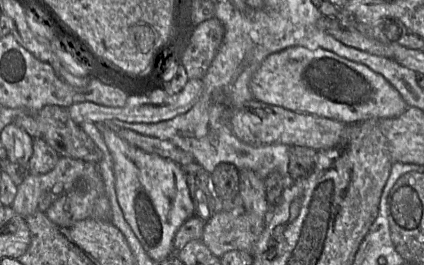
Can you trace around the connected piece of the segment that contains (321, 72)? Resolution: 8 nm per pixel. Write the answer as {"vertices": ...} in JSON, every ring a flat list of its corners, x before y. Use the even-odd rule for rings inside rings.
{"vertices":[[292,46,270,54,254,72,250,90,253,98,258,101,345,124,355,124,369,119,395,118,408,109,400,93,381,74,362,63,351,61,323,48,311,50,304,46]]}

